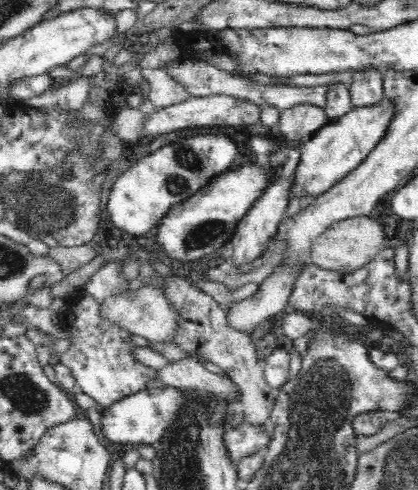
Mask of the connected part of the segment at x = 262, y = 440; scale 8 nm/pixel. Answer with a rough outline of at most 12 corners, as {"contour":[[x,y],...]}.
{"contour":[[244,421],[225,430],[225,446],[233,462],[270,445],[271,422]]}

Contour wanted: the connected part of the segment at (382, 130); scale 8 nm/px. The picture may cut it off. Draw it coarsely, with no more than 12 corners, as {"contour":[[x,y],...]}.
{"contour":[[396,104],[353,107],[299,144],[291,198],[341,182],[386,136]]}

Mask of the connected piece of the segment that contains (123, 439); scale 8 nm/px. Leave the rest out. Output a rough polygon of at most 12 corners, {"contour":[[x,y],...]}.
{"contour":[[175,387],[148,388],[103,410],[102,440],[162,440],[186,406]]}

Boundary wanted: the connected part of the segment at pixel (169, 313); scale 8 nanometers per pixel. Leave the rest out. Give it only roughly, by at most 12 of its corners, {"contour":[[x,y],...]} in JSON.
{"contour":[[146,285],[104,300],[102,317],[151,342],[178,334],[178,313]]}

